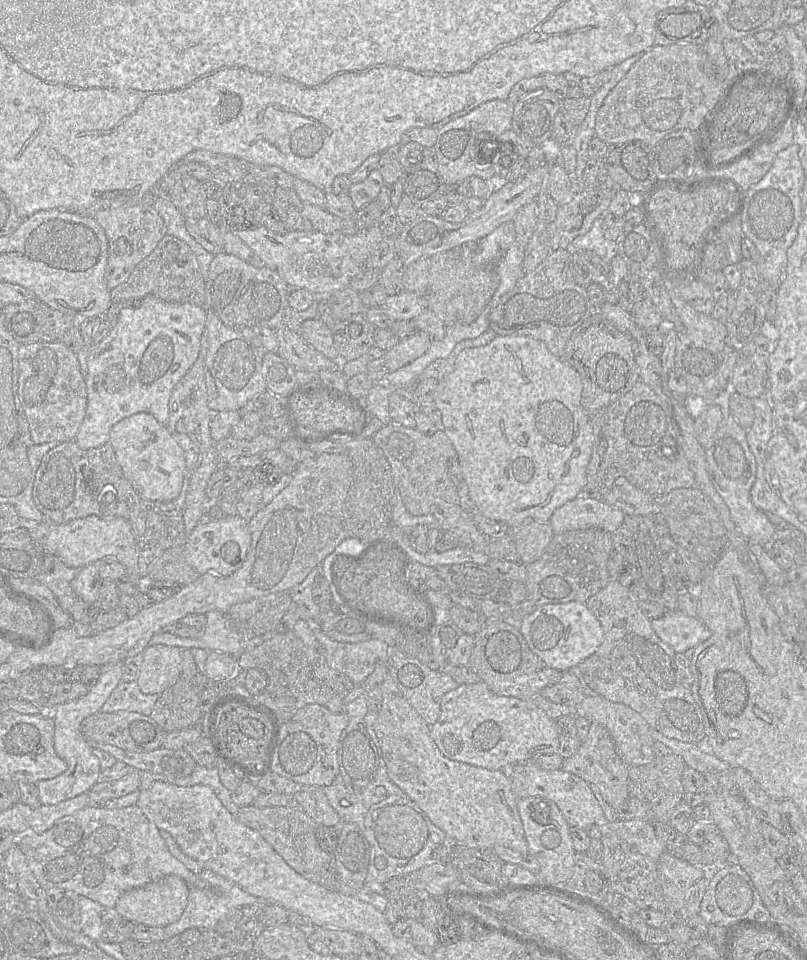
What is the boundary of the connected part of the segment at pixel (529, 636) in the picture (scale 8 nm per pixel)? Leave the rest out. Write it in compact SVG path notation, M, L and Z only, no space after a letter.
M571 601L538 607L518 624L530 649L550 668L568 671L594 654L603 642L603 628L586 604Z

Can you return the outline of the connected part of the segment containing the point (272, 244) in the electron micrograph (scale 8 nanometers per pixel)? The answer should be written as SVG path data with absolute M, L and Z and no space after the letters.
M256 225L253 229L234 232L258 258L264 267L277 273L288 286L302 288L314 295L329 295L350 286L352 278L357 275L363 266L354 262L350 254L341 246L338 235L329 235L322 232L289 230L284 234L274 233L264 226Z

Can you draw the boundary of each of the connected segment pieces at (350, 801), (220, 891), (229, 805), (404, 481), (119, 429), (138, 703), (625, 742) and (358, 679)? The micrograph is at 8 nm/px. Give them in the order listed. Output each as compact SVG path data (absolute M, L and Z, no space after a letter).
M383 757L380 758L374 779L360 794L351 794L340 774L331 785L323 787L323 791L330 805L341 818L341 822L357 824L370 845L364 892L349 896L358 897L384 913L388 899L383 896L383 884L392 877L415 872L436 862L435 849L443 843L448 843L449 837L390 780Z
M203 869L199 873L199 877L206 883L206 887L189 888L187 906L178 921L164 927L164 940L168 940L173 936L179 935L185 930L192 928L215 930L215 926L218 924L220 919L224 918L232 909L240 909L241 907L250 904L259 906L275 904L270 903L265 898L249 894L238 885L209 869Z
M196 765L195 769L189 776L178 779L171 784L177 786L193 786L203 784L209 786L215 792L225 808L238 819L239 807L233 802L231 791L220 782L216 767Z
M389 423L371 438L388 460L395 487L410 514L422 516L430 514L432 506L459 505L457 487L448 475L448 462L456 455L456 450L443 430L427 436L416 428Z
M139 412L116 423L108 442L126 479L149 501L173 502L180 494L188 469L184 452L166 426L147 412Z
M121 681L103 704L102 712L131 711L150 716L158 694L144 694L138 683Z
M599 695L585 696L578 706L578 715L583 715L607 729L618 755L627 766L647 765L657 757L653 751L655 740L651 735L651 726L632 708L621 703L609 701Z
M313 620L311 624L328 665L347 676L354 685L362 685L378 663L388 661L390 646L381 640L338 642L322 632L318 620Z

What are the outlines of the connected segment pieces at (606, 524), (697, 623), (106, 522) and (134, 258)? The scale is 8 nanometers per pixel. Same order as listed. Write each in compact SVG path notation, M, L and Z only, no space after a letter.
M580 495L554 511L550 525L554 534L573 530L600 529L609 533L623 524L625 514L605 501Z
M679 609L665 611L662 617L651 620L651 627L676 653L695 648L711 636L710 630L698 617L688 616Z
M90 515L64 524L45 520L27 525L32 539L43 544L47 553L57 556L68 567L81 569L102 558L114 558L126 568L129 577L140 578L138 549L131 528L123 518Z
M153 206L114 207L99 211L94 219L104 229L108 239L107 287L112 290L125 282L135 267L149 256L167 234L163 219Z

